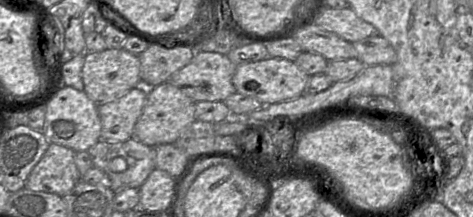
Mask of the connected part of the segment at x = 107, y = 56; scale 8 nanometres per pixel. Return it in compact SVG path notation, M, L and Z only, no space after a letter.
M123 48L87 52L82 68L84 92L96 104L104 104L141 86L138 56Z

